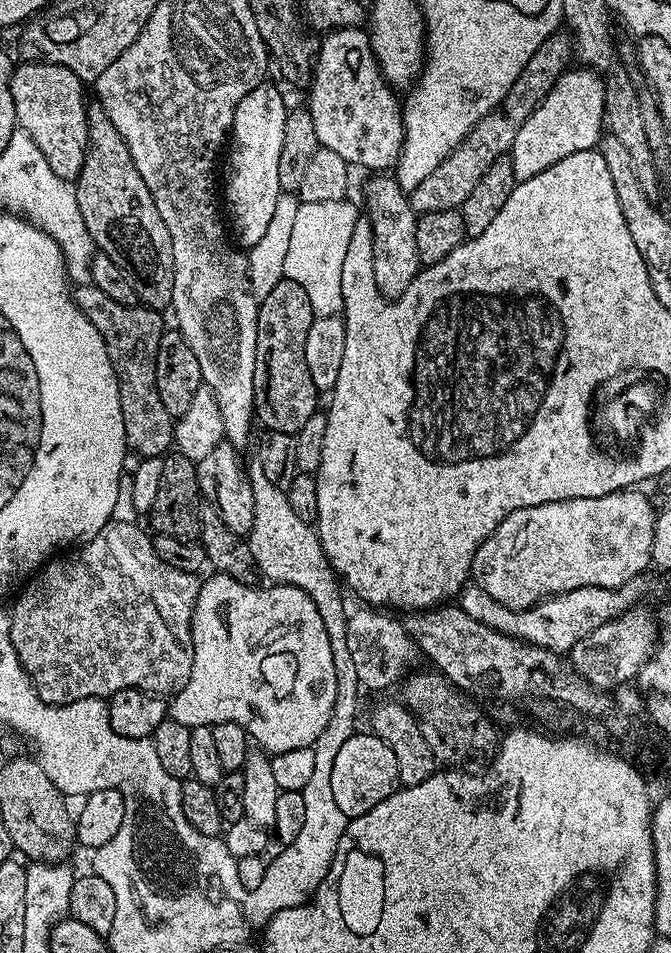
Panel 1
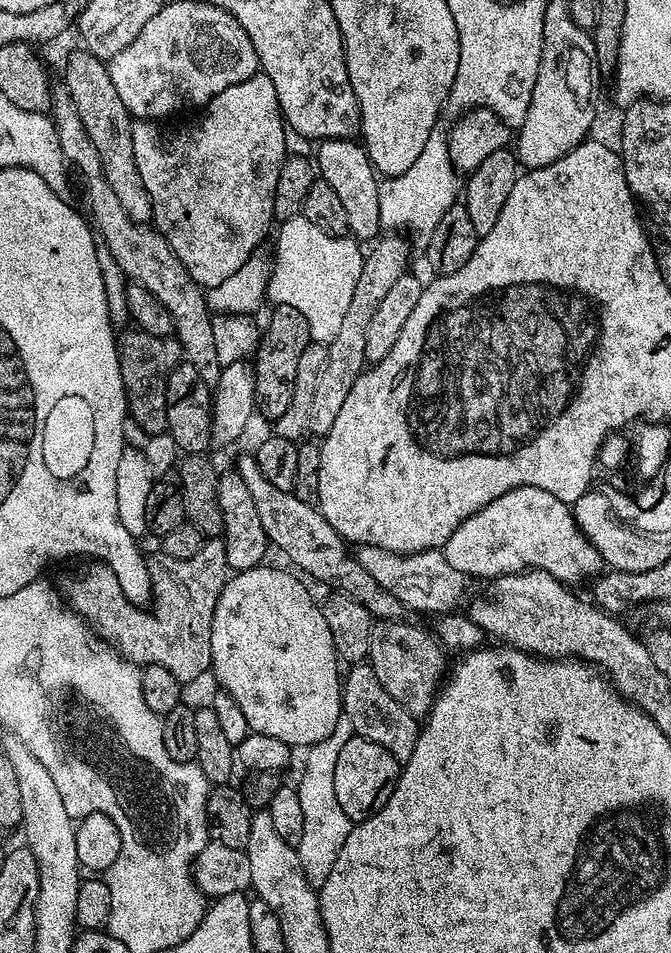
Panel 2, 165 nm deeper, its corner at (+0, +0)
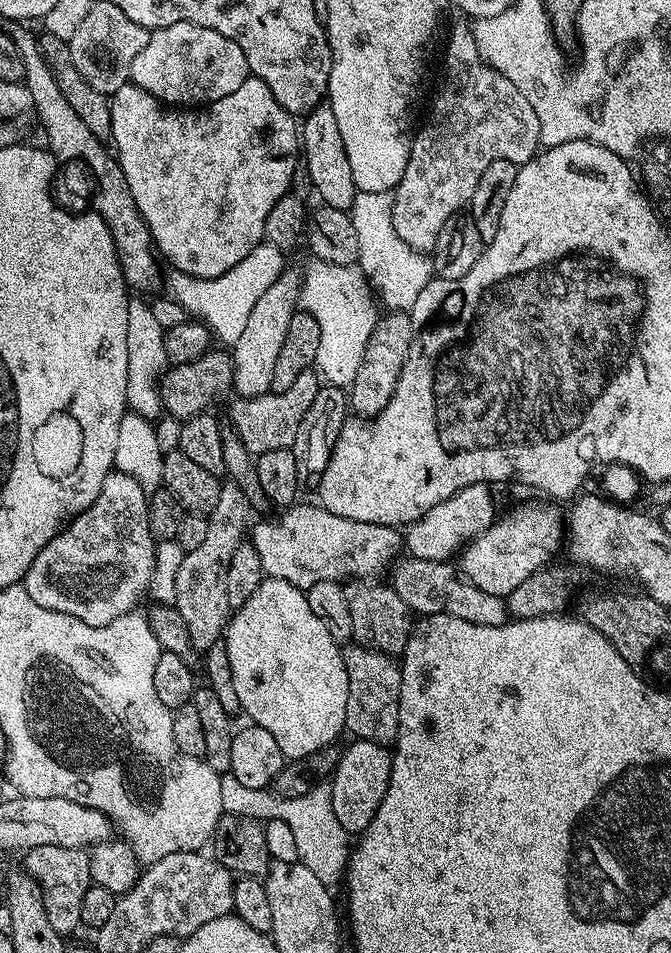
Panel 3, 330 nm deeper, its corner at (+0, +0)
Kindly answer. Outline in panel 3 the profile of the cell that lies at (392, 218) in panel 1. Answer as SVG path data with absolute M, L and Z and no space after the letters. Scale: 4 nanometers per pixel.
M392 310L384 315L381 315L376 321L374 330L370 334L370 342L366 342L366 350L362 362L358 366L358 374L350 385L350 408L360 418L371 418L378 415L386 406L386 402L390 402L390 398L398 386L402 366L410 354L414 335L411 315L404 310Z

